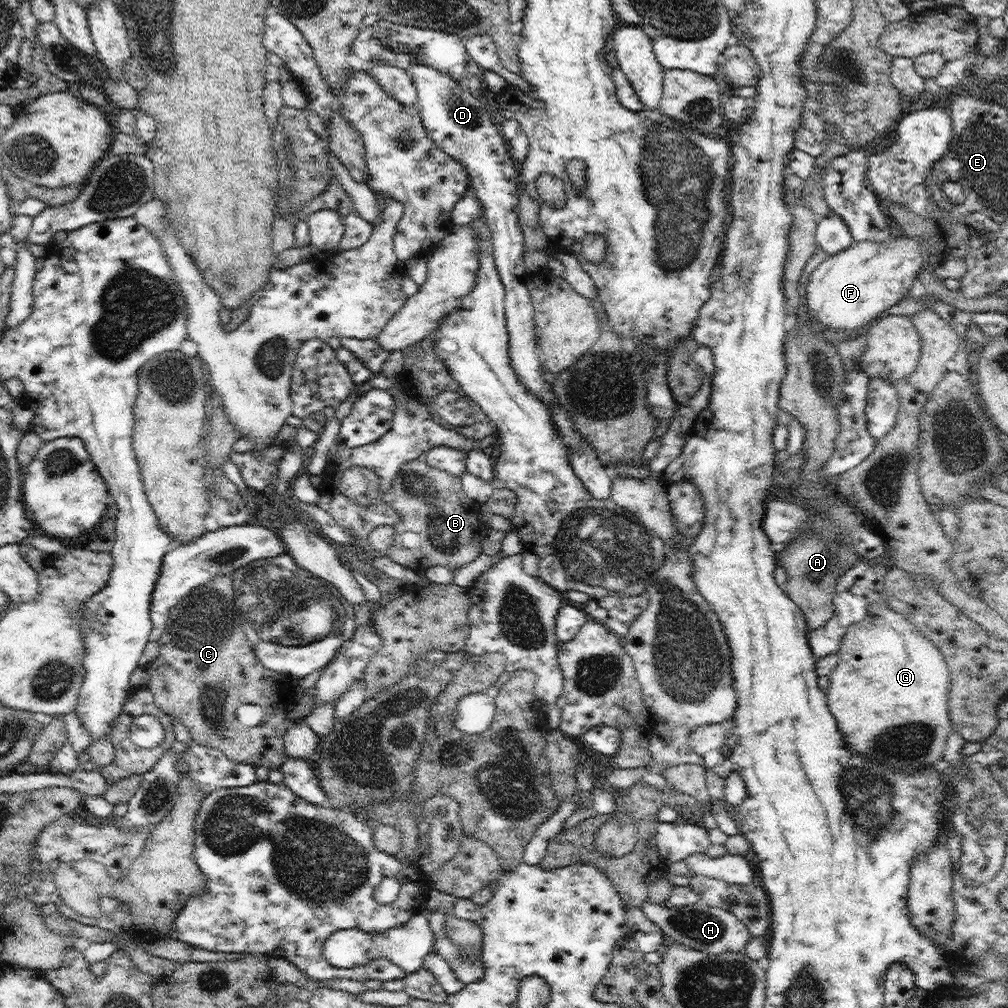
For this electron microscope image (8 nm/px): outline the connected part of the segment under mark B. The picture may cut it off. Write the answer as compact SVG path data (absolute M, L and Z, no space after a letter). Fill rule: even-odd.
M424 456L406 462L400 467L398 476L382 495L382 499L393 507L399 519L395 524L392 546L388 550L388 556L394 562L415 572L440 565L446 565L454 572L461 566L476 560L482 553L480 543L486 537L487 528L482 526L482 521L478 517L479 505L464 492L460 477L430 466Z

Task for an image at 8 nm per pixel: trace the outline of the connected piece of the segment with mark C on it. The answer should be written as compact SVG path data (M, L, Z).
M226 575L215 576L212 581L208 581L206 584L196 588L176 606L173 606L170 609L169 615L170 618L168 619L164 634L158 640L160 654L146 666L146 672L149 675L147 688L154 696L156 707L160 708L164 714L168 714L176 718L178 722L182 722L182 726L188 728L192 741L195 744L220 750L227 757L230 764L252 764L255 768L263 766L268 768L269 771L279 769L282 762L287 758L286 750L284 750L283 735L290 726L294 726L294 722L288 719L288 710L290 710L294 701L294 690L291 686L291 679L288 676L264 668L264 665L255 657L254 649L247 639L246 633L243 631L243 618L238 611L234 598L233 579Z

